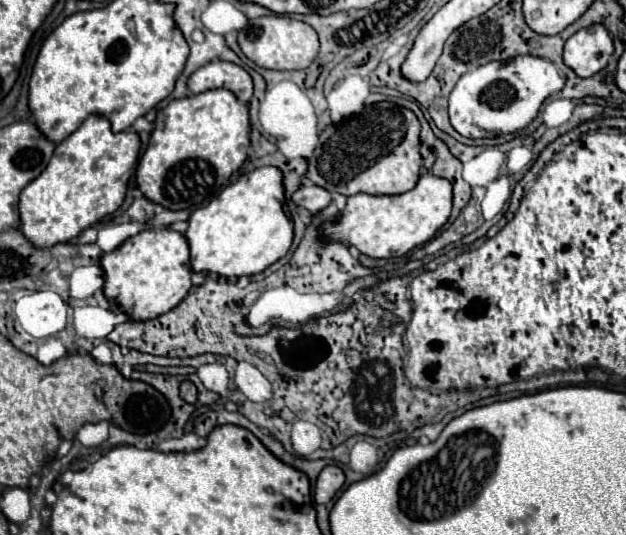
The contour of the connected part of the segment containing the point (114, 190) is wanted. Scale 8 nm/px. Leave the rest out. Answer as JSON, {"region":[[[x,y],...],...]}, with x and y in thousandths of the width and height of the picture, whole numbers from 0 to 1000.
{"region":[[[144,215],[112,256],[89,271],[77,312],[48,338],[29,372],[32,394],[32,432],[61,465],[80,465],[93,454],[105,454],[125,443],[134,428],[157,417],[163,406],[182,398],[201,364],[201,346],[214,323],[214,308],[224,286],[224,260],[217,249],[179,249],[173,222],[160,215]]]}

